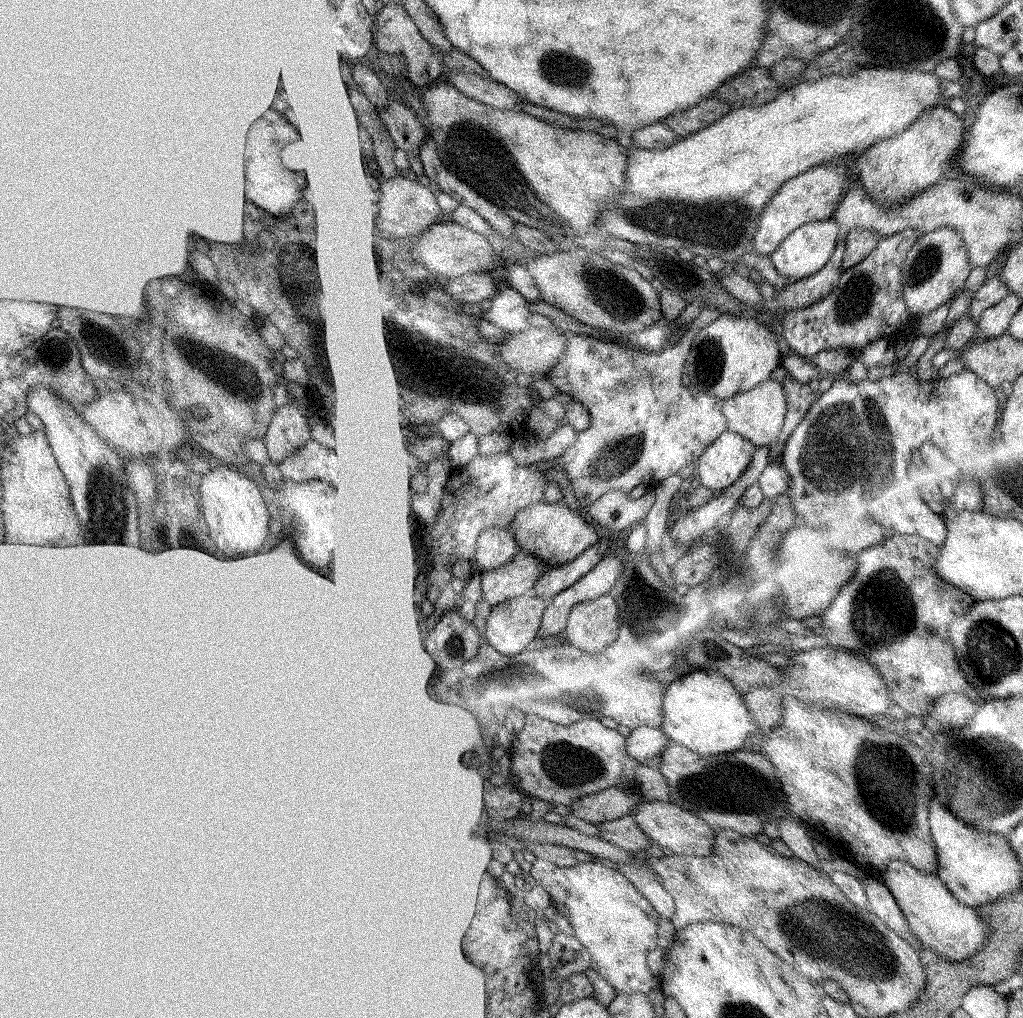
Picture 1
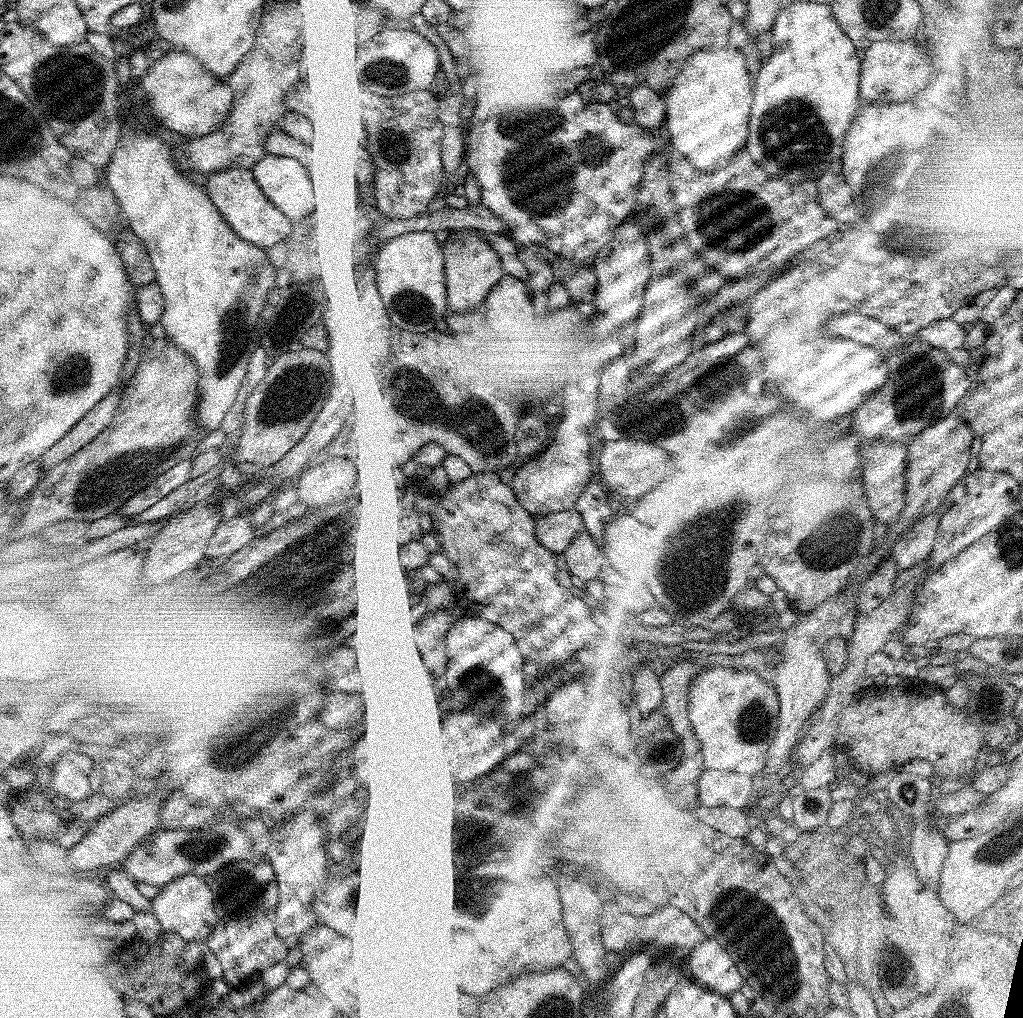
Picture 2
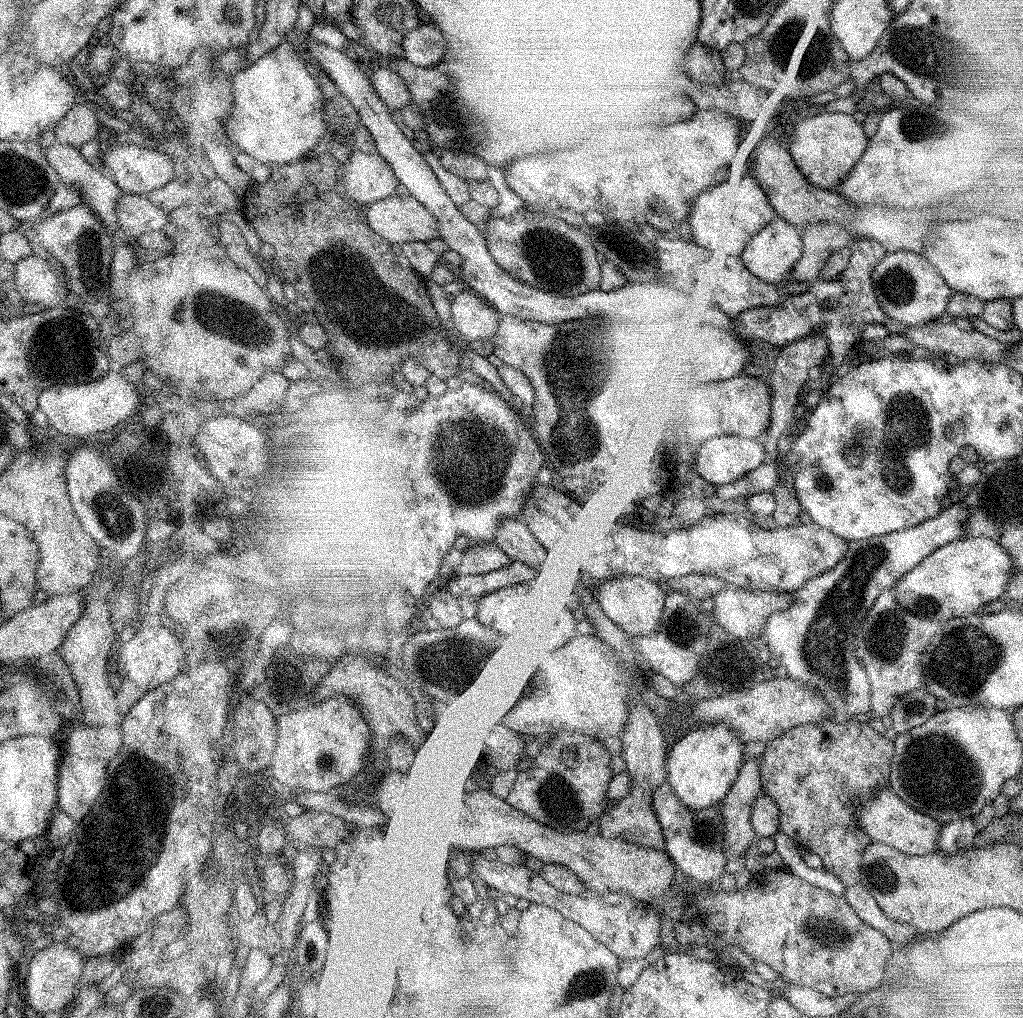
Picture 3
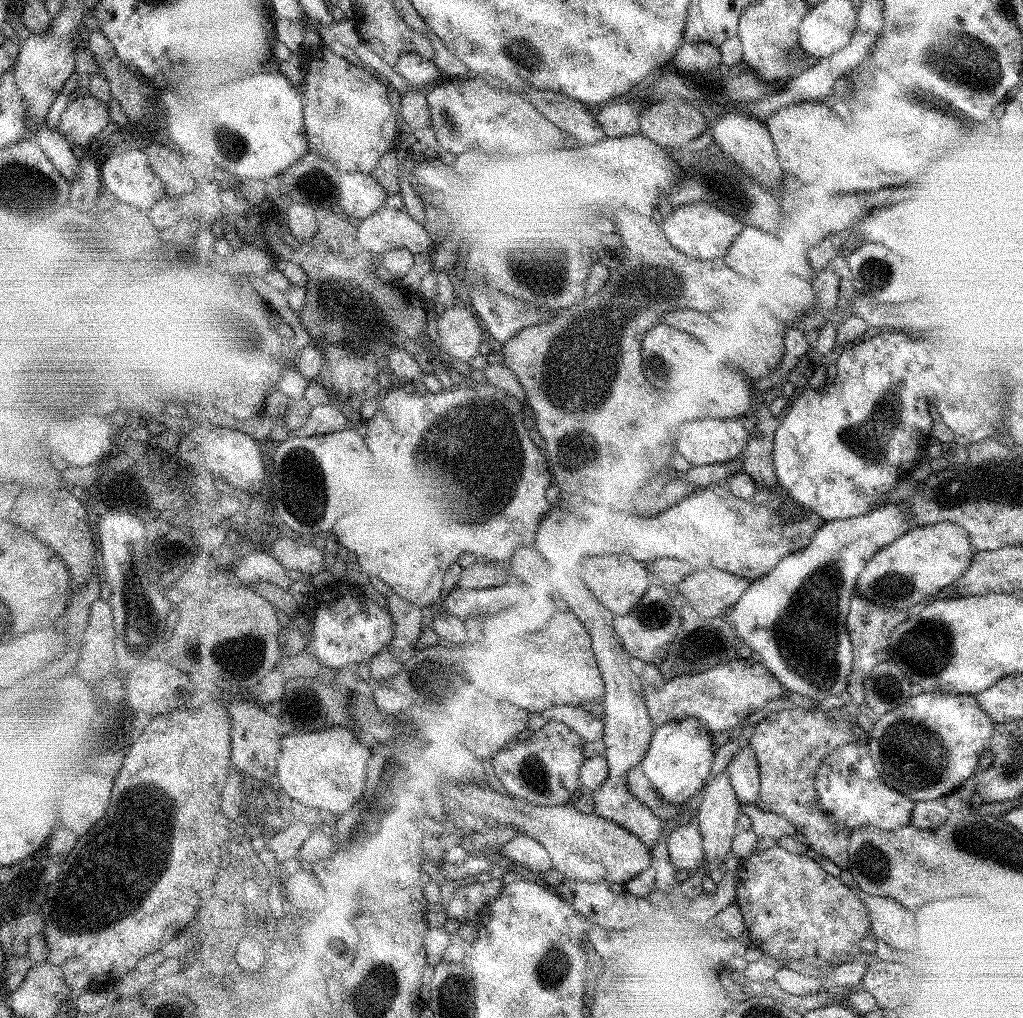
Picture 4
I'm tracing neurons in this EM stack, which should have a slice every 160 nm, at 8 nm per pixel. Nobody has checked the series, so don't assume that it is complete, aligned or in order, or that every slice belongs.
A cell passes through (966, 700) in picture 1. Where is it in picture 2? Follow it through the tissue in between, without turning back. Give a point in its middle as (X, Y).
(835, 190)

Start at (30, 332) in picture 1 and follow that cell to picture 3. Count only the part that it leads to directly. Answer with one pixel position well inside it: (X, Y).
(34, 281)

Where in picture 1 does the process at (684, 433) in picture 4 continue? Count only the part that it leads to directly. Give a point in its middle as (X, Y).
(725, 461)

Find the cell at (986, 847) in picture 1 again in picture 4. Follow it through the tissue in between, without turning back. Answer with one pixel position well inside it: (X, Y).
(852, 790)

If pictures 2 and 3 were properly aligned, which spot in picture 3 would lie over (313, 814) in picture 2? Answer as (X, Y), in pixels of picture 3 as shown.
(172, 400)

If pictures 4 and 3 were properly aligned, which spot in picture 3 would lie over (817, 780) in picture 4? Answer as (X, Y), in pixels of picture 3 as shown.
(832, 799)

